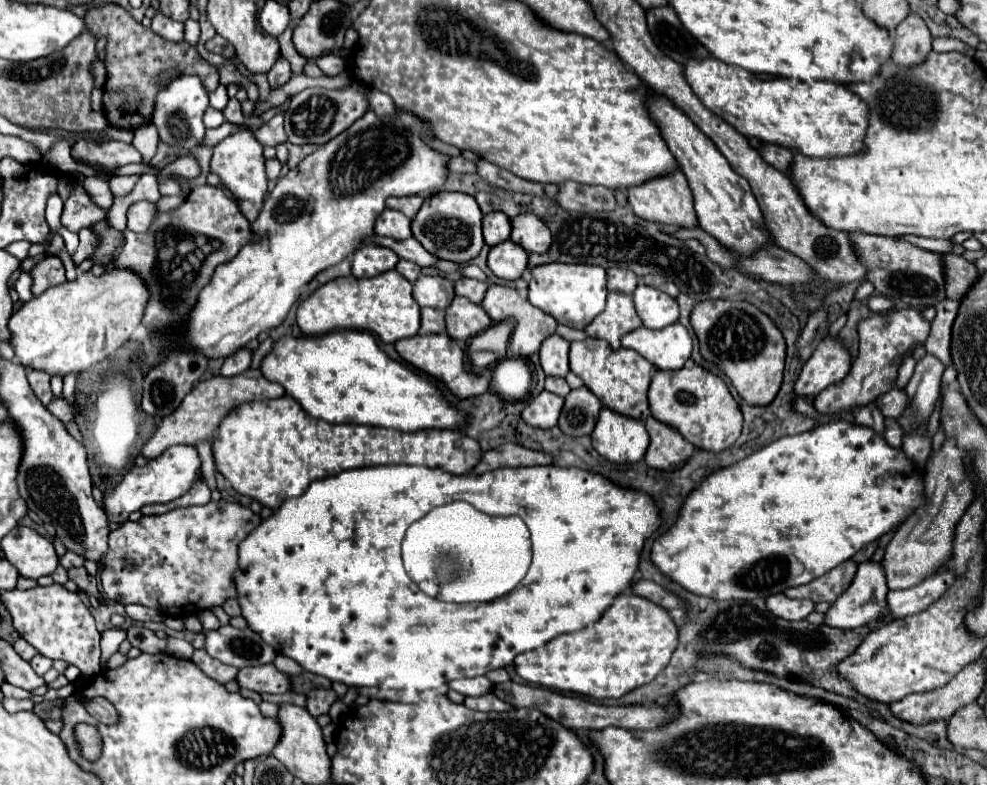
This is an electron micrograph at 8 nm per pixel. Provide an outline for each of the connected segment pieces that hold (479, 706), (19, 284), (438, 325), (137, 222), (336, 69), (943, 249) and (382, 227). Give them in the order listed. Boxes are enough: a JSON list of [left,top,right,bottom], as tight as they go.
[[464,693,512,711],[16,273,32,301],[420,309,446,335],[128,201,158,233],[316,53,346,75],[900,237,952,253],[374,209,412,239]]

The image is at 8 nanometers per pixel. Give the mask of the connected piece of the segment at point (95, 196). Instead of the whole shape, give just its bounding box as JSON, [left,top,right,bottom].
[84,177,112,209]

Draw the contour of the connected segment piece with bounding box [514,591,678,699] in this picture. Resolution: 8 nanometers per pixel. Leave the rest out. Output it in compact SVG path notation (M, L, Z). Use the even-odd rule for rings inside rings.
M624 591L594 625L560 635L534 651L520 653L514 659L514 669L524 681L534 685L594 699L618 699L624 693L650 683L668 665L674 645L678 645L676 635L678 629L662 607Z

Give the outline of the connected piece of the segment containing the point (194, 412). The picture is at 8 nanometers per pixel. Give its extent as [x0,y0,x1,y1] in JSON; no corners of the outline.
[142,369,284,459]

